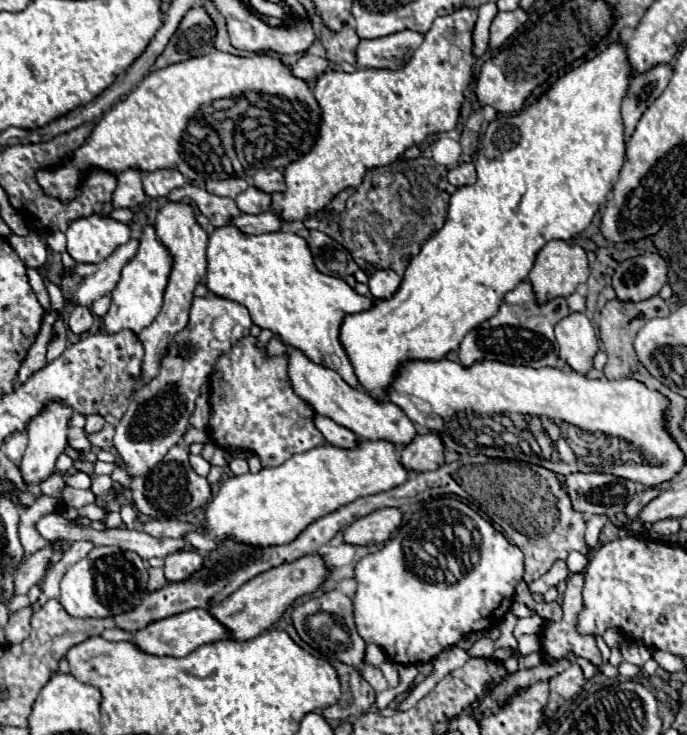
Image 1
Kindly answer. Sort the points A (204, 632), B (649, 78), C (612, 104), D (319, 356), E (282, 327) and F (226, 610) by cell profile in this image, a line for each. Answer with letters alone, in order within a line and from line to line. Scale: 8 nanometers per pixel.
A
B
C
D E
F

